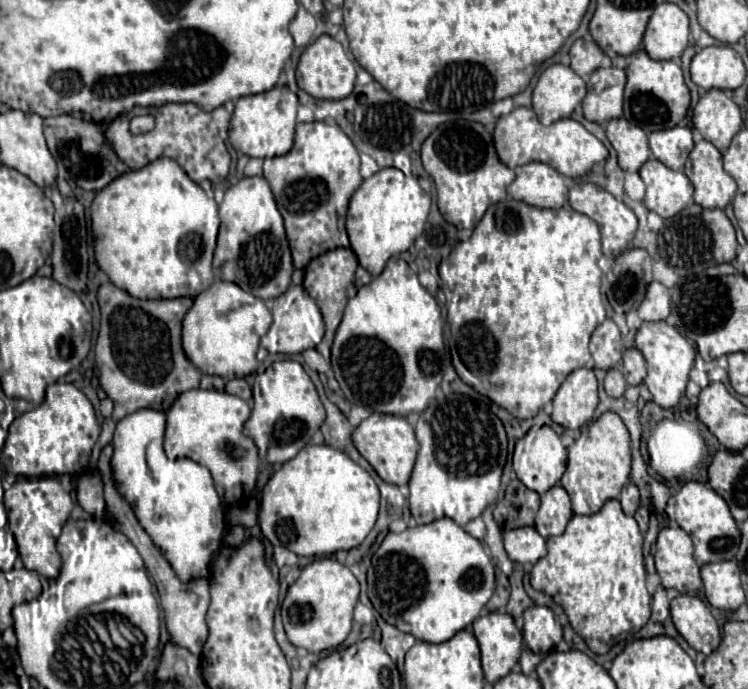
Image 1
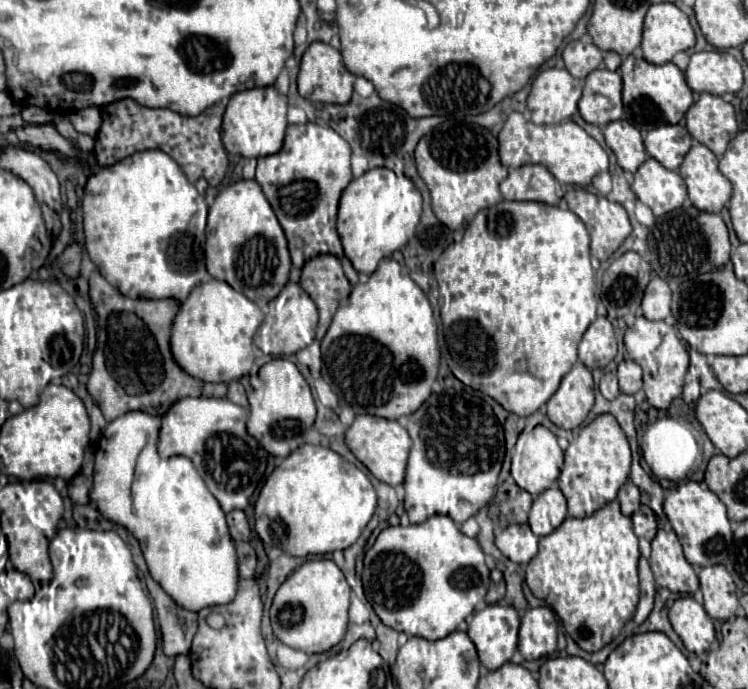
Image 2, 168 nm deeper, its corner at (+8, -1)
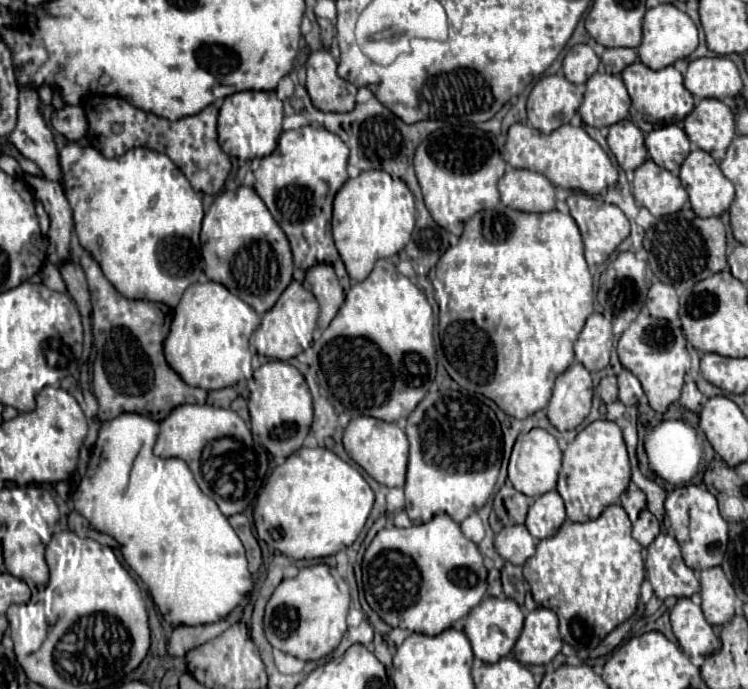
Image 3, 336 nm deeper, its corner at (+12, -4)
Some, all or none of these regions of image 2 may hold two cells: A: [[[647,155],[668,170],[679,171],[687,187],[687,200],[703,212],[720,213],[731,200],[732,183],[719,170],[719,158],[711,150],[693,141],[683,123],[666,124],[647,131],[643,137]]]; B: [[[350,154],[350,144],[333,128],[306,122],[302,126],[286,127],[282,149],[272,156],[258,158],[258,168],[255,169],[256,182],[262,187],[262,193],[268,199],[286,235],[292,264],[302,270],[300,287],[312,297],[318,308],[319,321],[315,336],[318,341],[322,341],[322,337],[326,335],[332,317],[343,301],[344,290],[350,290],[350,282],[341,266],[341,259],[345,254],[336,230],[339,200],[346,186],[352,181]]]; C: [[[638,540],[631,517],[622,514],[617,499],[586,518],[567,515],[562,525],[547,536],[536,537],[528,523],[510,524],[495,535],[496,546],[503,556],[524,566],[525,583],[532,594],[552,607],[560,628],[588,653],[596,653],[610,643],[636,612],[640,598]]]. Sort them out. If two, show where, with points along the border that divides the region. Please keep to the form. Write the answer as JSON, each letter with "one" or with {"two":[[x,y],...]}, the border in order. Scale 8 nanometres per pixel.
{"A":{"two":[[694,142],[683,157],[679,170]]},"B":{"two":[[340,259],[332,253],[320,253],[310,258],[301,269]]},"C":{"two":[[539,537],[538,550],[524,566]]}}

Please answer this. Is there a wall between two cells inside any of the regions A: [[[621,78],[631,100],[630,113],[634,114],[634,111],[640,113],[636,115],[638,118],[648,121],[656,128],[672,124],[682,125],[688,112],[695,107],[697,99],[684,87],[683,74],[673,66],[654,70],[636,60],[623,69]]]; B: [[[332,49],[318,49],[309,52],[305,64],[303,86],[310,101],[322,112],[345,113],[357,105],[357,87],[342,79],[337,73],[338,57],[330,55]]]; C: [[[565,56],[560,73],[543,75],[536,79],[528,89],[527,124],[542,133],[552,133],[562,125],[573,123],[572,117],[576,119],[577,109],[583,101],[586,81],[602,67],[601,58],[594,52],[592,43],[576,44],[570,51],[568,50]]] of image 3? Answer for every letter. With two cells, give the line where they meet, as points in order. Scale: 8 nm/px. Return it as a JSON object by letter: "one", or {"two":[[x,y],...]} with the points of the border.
{"A":"one","B":"one","C":{"two":[[560,73],[571,82],[584,84]]}}

